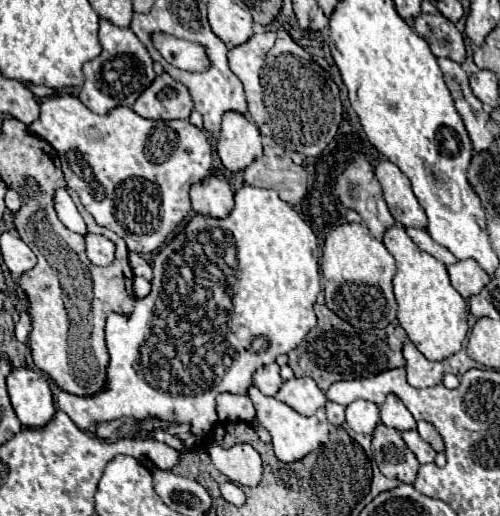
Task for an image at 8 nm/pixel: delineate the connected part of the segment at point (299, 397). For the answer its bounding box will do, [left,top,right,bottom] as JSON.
[276,377,326,415]

